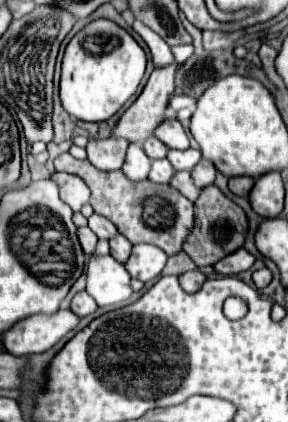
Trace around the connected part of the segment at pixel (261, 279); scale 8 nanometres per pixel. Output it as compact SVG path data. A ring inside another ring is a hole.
M264 267L252 274L252 280L257 288L264 288L271 282L272 273L268 268Z

